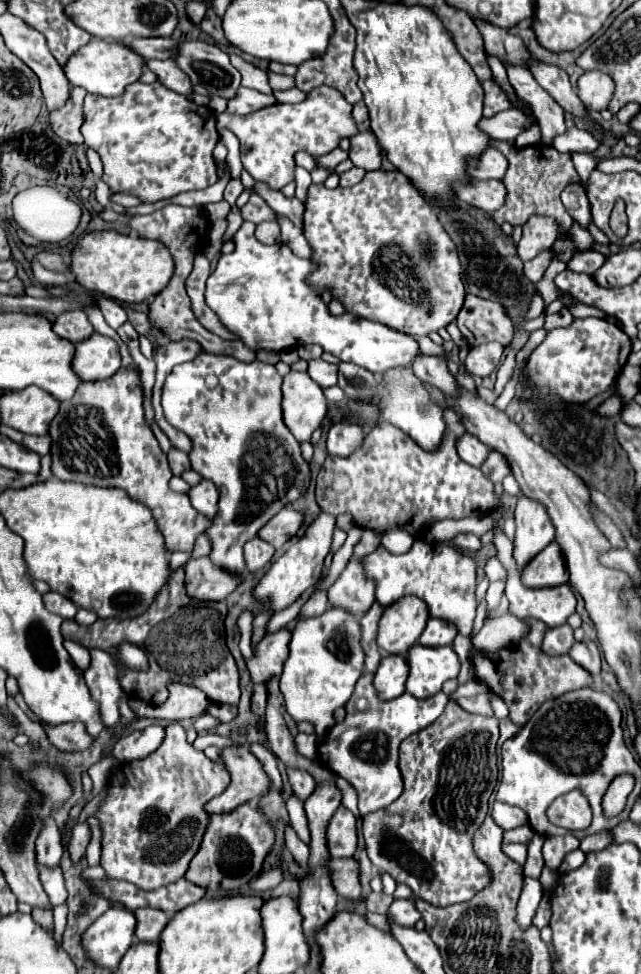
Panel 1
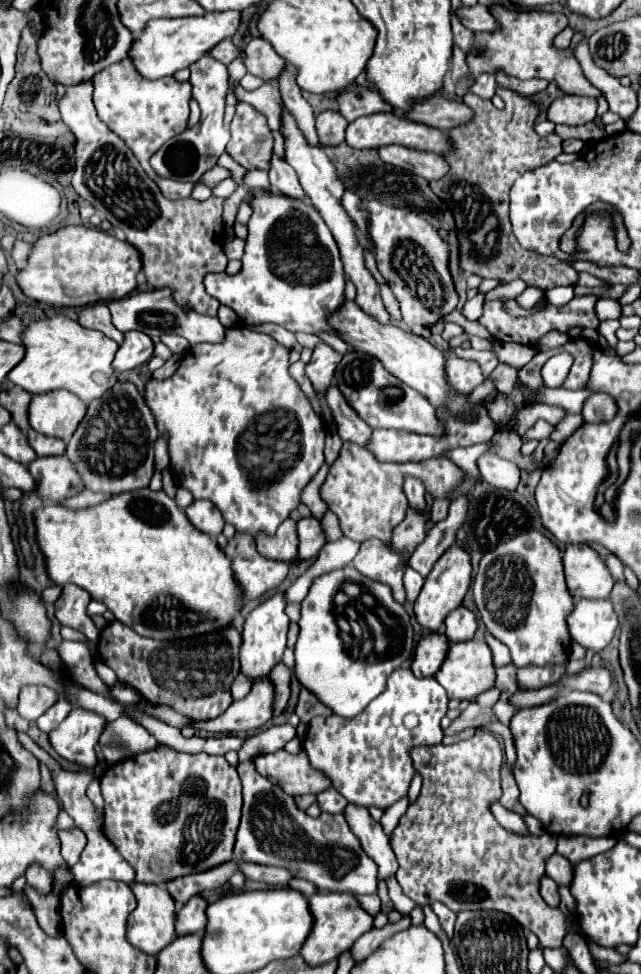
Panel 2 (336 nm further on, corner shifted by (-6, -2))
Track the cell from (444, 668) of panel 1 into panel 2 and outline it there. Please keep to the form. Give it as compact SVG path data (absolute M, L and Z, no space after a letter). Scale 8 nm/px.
M474 638L468 642L452 644L442 668L436 672L434 678L448 692L448 696L456 700L468 700L468 698L472 700L474 696L490 690L496 682L496 666L492 662L492 652L488 644L484 640L474 640Z

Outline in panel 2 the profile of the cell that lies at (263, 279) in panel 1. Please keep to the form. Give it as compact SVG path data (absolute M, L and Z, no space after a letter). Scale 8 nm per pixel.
M252 188L248 204L252 206L252 216L248 222L248 240L242 258L242 270L234 276L228 276L226 272L204 276L206 292L214 296L220 304L232 308L238 318L248 326L272 322L284 326L290 332L330 332L336 336L336 332L326 324L326 316L344 302L346 276L330 228L308 200L288 198L276 190Z

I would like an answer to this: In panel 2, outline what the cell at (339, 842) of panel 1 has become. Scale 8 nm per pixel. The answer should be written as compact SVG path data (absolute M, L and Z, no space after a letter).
M240 762L238 774L242 780L244 806L242 806L242 822L240 822L240 828L236 834L236 846L234 846L236 860L286 868L288 872L292 872L294 878L312 882L318 888L318 892L350 892L354 896L376 892L376 888L378 888L376 864L372 860L368 860L368 856L364 854L360 840L352 834L344 814L324 814L322 812L318 818L310 818L306 812L302 812L296 806L292 796L288 796L280 786L272 784L262 774L258 774L254 762Z

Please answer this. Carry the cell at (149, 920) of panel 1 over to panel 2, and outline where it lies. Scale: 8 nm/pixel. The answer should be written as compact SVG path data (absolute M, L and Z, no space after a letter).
M192 896L180 910L178 910L178 922L176 922L176 932L178 934L194 934L202 932L208 924L206 916L208 900L202 896Z

